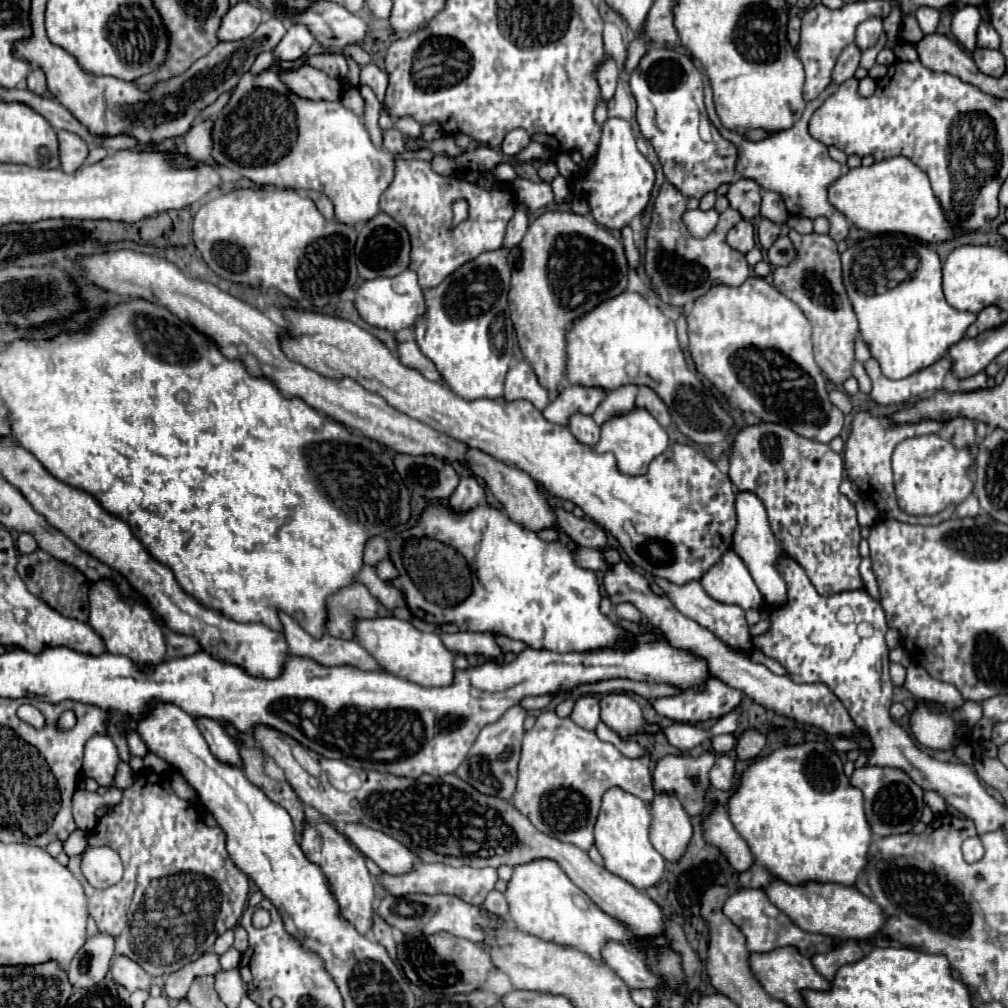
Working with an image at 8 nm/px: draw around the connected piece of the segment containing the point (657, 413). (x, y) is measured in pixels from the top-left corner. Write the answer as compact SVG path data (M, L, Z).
M640 386L638 388L638 398L636 398L636 408L644 408L648 410L660 426L668 426L670 424L670 412L666 408L666 404L654 394L654 390L650 390L648 386Z

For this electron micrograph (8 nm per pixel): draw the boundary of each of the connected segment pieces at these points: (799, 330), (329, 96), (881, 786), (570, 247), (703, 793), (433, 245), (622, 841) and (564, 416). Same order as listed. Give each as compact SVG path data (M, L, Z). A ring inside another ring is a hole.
M758 276L738 288L712 286L694 302L686 320L696 368L728 396L730 406L788 426L808 440L828 444L840 436L844 414L830 402L826 380L814 362L812 326L776 286Z
M304 64L298 70L280 74L282 82L290 92L298 94L306 100L340 100L342 98L342 82L338 78L328 76L324 70Z
M864 766L856 768L850 776L852 786L860 788L864 794L864 810L870 822L870 828L876 838L892 836L892 834L906 834L920 822L924 802L922 802L922 788L902 770L898 768L880 768L880 766Z
M546 212L530 222L526 236L508 256L512 268L512 286L508 304L512 310L512 322L518 336L524 358L532 364L538 382L556 392L566 378L566 334L572 324L594 310L598 304L622 294L628 284L628 264L622 242L614 238L606 228L598 226L590 216L576 216L572 212Z
M704 752L702 756L694 758L688 754L668 754L664 758L660 758L654 768L652 768L652 788L656 794L672 794L682 802L682 808L690 814L690 816L706 816L708 812L708 786L710 786L710 778L708 772L714 764L716 756L710 752Z
M398 160L394 182L380 198L380 210L406 226L412 242L410 270L418 274L422 290L438 286L458 266L470 262L486 250L498 250L506 236L506 226L514 216L516 196L510 186L480 186L470 182L464 170L442 176L436 174L428 160ZM458 198L468 202L468 218L452 228L452 206Z
M610 788L604 794L594 830L596 848L604 858L606 870L624 878L638 890L656 886L666 870L664 858L654 850L650 842L650 822L652 822L652 814L644 804L644 800L640 800L638 796L632 796L620 788Z
M568 386L564 388L556 400L552 400L542 412L548 422L558 422L560 426L568 426L572 414L594 414L598 404L604 400L606 392L600 388L584 388L584 386Z

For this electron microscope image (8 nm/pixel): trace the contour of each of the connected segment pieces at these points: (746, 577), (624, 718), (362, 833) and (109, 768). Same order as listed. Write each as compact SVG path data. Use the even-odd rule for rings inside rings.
M728 550L720 562L716 562L700 580L704 590L718 602L724 604L736 604L742 606L744 610L748 608L762 608L764 598L750 576L748 568L744 566L742 558Z
M606 694L600 698L600 720L622 738L638 732L658 732L656 724L648 724L640 706L626 694Z
M348 824L344 828L344 834L362 854L372 858L386 874L406 874L406 870L414 870L414 866L420 862L420 858L414 852L402 846L402 842L368 826Z
M92 736L86 742L82 764L82 774L86 778L94 778L98 786L112 788L118 764L120 764L118 748L110 736Z

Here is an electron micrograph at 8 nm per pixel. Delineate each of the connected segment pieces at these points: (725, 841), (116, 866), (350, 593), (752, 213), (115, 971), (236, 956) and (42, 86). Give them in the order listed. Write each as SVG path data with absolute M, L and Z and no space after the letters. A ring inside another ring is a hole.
M720 804L704 820L704 838L710 844L718 846L728 856L728 862L732 864L732 868L736 868L738 872L744 872L750 868L754 860L752 852L746 840L736 832L736 828L728 818L728 812Z
M88 846L82 854L82 872L94 888L108 888L122 880L122 860L112 848Z
M354 582L328 598L328 622L326 632L334 638L354 640L354 624L358 620L372 620L378 616L378 600L362 586Z
M740 178L730 184L726 198L730 200L730 206L742 214L744 220L752 220L760 214L760 186L750 178Z
M114 956L110 972L112 972L112 978L128 992L150 990L150 976L134 960L126 956Z
M231 947L226 953L220 956L220 965L223 970L238 968L241 961L241 953Z
M32 68L32 72L28 74L28 90L34 94L46 94L46 76L42 74L42 70Z

